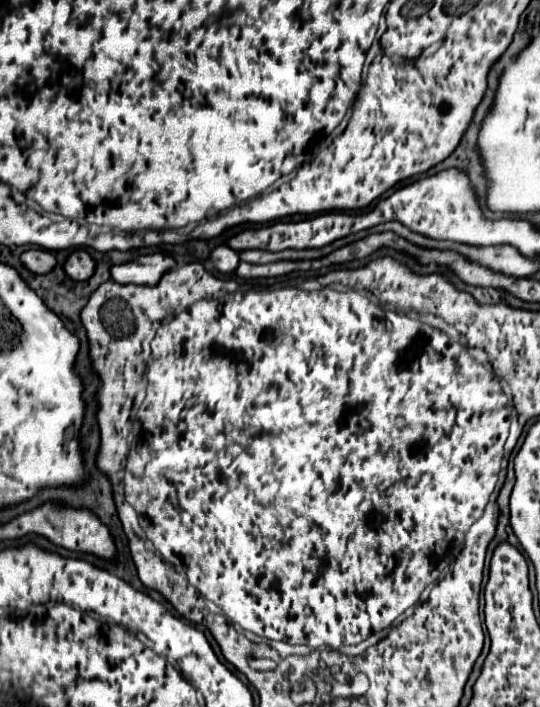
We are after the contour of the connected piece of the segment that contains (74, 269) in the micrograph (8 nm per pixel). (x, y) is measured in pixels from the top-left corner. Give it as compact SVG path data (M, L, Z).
M75 250L75 252L71 252L71 256L67 256L63 270L73 280L85 280L85 278L89 278L89 274L93 274L93 266L95 266L95 262L85 250Z

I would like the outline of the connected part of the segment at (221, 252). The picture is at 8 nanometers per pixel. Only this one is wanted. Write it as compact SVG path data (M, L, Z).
M217 246L211 250L209 254L209 260L213 262L213 266L219 270L219 272L233 272L237 268L237 252L231 250L229 246Z

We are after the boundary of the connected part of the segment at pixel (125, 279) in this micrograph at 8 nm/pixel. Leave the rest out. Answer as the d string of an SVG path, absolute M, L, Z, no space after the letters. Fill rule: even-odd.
M145 254L131 262L111 266L111 280L119 284L147 284L153 286L159 282L165 270L171 270L175 260L165 254Z

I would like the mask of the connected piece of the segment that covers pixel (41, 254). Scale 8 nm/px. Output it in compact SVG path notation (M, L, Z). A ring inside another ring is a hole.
M31 248L21 254L21 264L35 274L47 274L55 266L55 258L43 248Z

